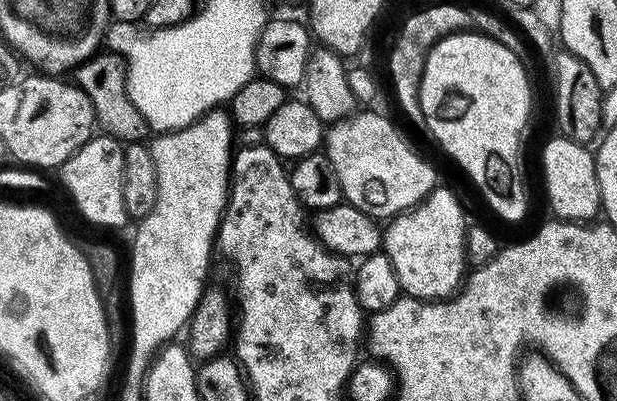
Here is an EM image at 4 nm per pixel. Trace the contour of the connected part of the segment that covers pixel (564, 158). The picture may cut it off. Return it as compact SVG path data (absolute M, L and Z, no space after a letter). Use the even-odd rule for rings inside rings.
M566 136L558 137L549 139L543 146L543 182L547 185L547 198L555 213L552 215L568 222L590 223L601 210L595 155L582 142L574 142Z

